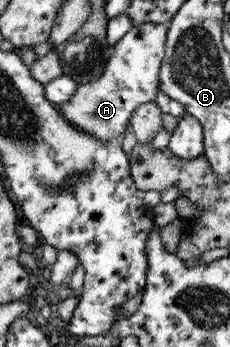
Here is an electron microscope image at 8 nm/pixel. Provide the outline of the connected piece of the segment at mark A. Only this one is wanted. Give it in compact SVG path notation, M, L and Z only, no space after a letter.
M168 23L133 25L112 46L102 74L92 82L77 84L74 94L64 104L54 104L57 111L83 134L88 133L100 144L119 139L129 129L130 113L139 104L154 100L158 92L157 74L164 56Z

